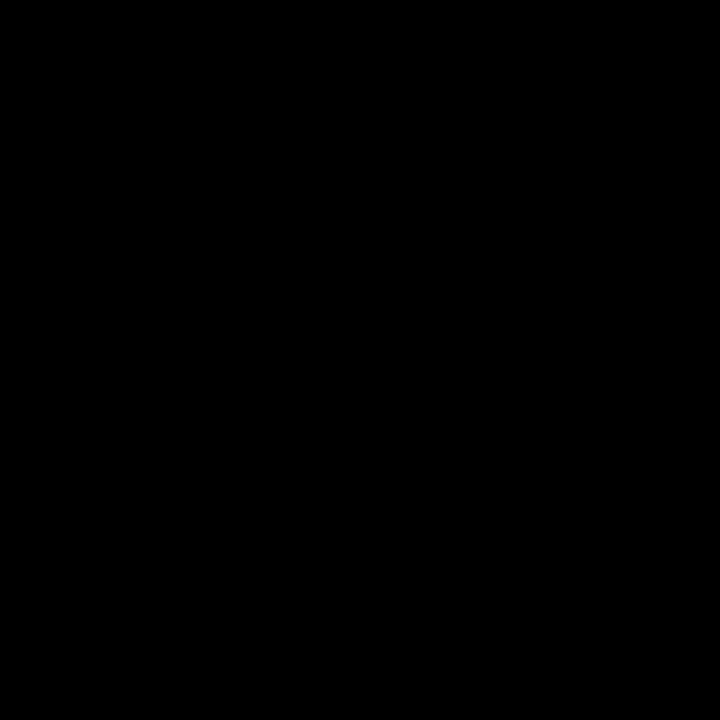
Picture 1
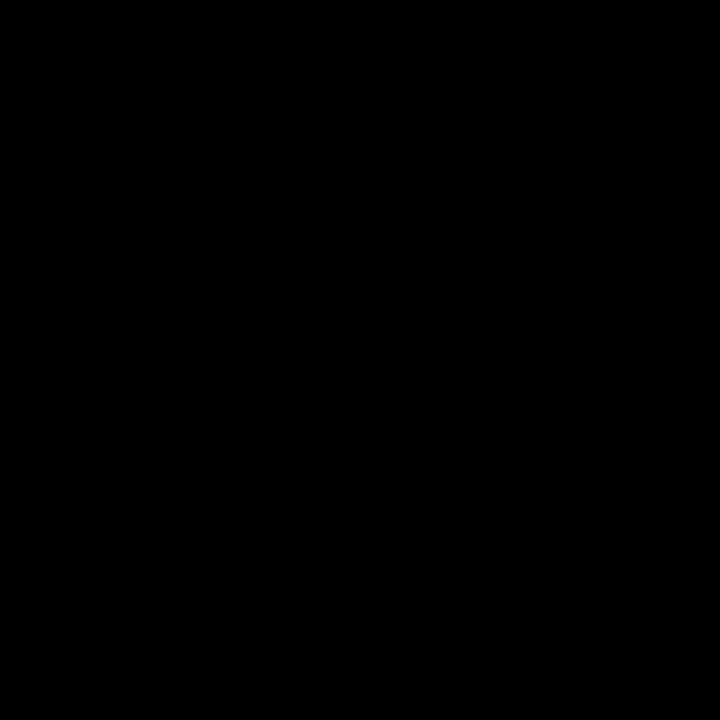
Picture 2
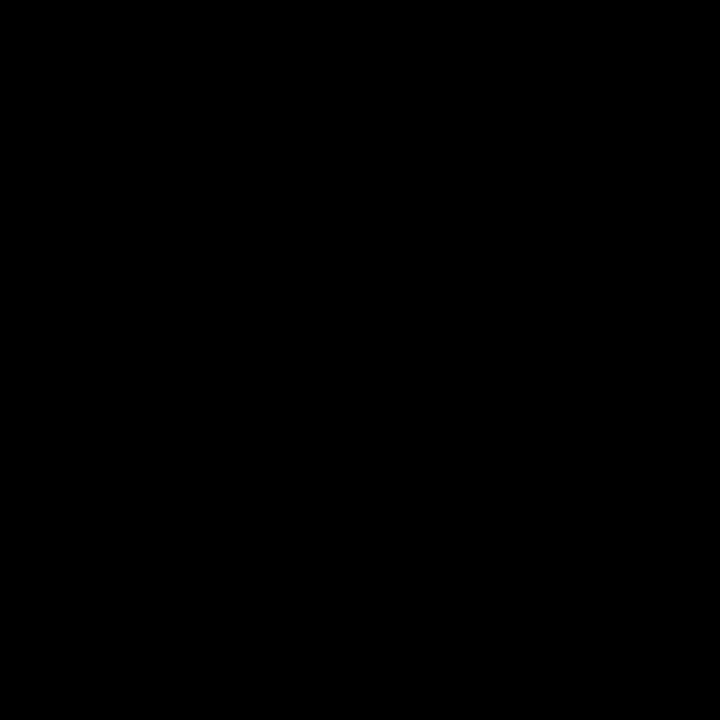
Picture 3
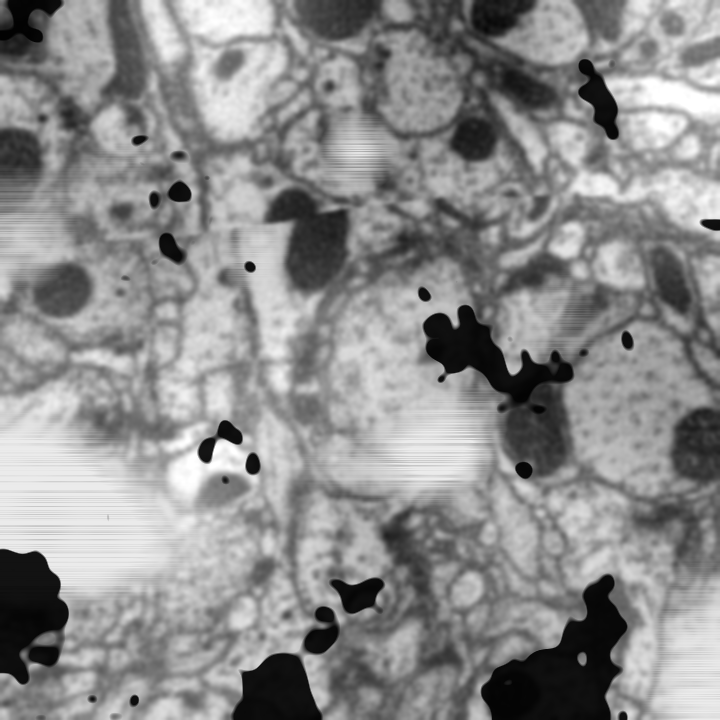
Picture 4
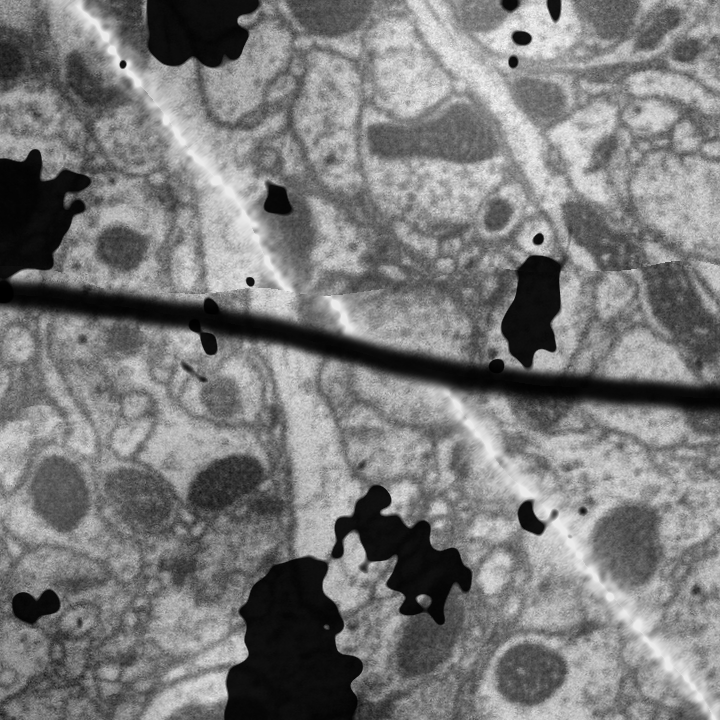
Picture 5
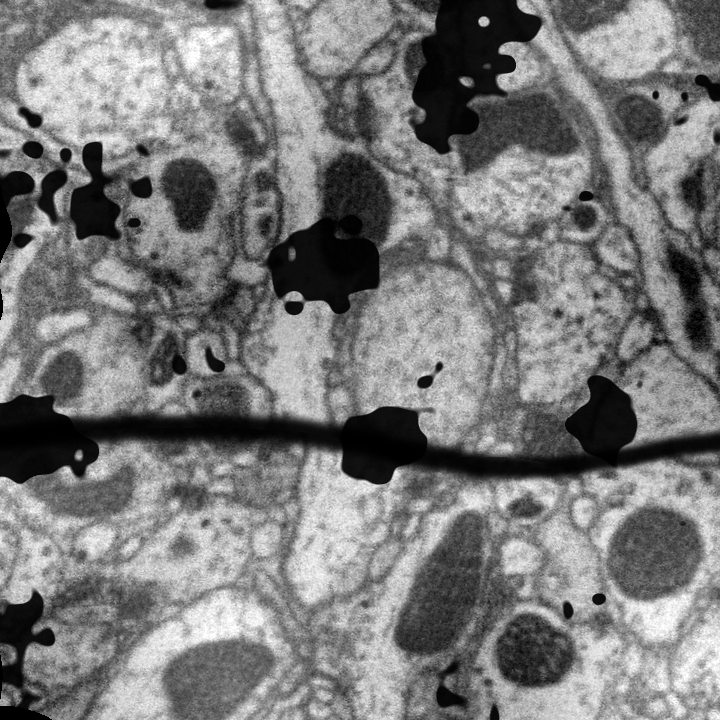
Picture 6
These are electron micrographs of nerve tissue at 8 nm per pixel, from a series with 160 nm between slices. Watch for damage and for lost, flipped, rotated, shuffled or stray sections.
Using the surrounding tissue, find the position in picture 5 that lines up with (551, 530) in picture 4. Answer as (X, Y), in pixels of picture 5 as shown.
(559, 486)

